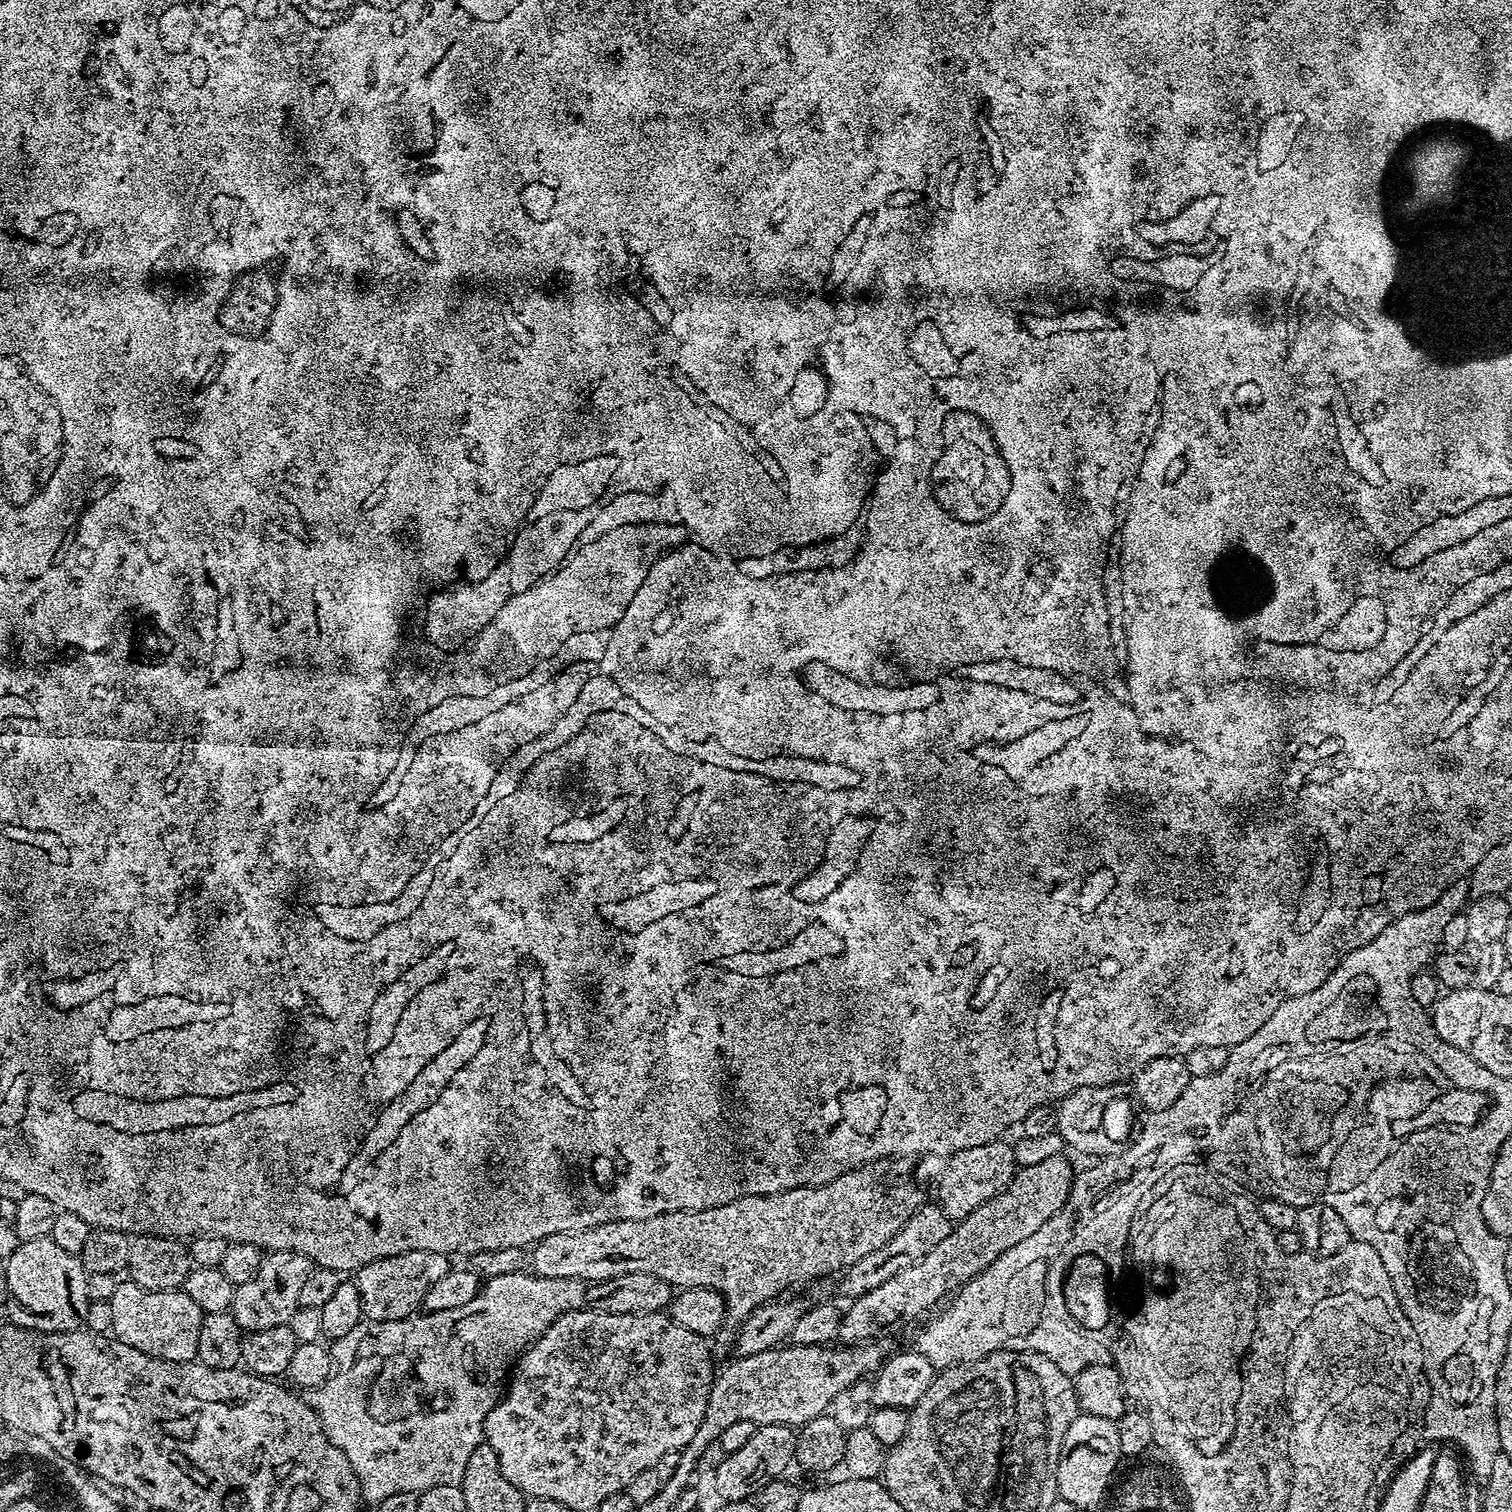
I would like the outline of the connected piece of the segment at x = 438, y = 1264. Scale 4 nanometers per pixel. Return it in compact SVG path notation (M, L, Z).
M406 1250L402 1254L394 1254L390 1258L378 1258L366 1266L362 1266L354 1273L354 1283L358 1286L358 1292L362 1298L362 1310L365 1317L378 1322L394 1322L406 1320L409 1316L417 1315L423 1309L426 1293L439 1282L446 1278L450 1271L449 1257L443 1252L431 1252L430 1250Z

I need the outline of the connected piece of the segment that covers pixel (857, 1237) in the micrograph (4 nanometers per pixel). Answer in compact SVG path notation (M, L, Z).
M887 1156L881 1160L871 1160L857 1168L846 1170L846 1174L842 1174L833 1180L827 1180L824 1184L813 1184L806 1188L795 1188L794 1190L786 1190L778 1194L766 1194L765 1196L743 1196L737 1200L726 1202L722 1206L714 1206L706 1210L667 1212L645 1220L619 1220L618 1222L606 1222L602 1226L594 1226L593 1228L550 1234L531 1245L530 1268L535 1275L542 1278L574 1278L585 1282L608 1280L611 1276L613 1279L620 1277L622 1274L634 1274L635 1272L654 1274L654 1278L662 1278L667 1281L671 1281L672 1276L692 1276L692 1280L690 1280L691 1287L709 1288L724 1296L724 1304L728 1307L727 1323L736 1326L743 1323L744 1319L759 1304L766 1304L777 1299L783 1293L780 1292L783 1288L788 1288L791 1284L798 1283L799 1280L816 1280L819 1276L830 1275L831 1272L836 1272L835 1274L843 1273L844 1269L850 1267L854 1262L858 1262L858 1258L864 1257L865 1254L870 1254L873 1250L878 1250L878 1246L886 1246L888 1239L894 1234L898 1234L898 1230L902 1230L902 1226L906 1226L908 1219L919 1210L921 1204L925 1203L926 1200L926 1196L920 1193L920 1184L916 1181L915 1174L912 1173L912 1164L913 1161L908 1158Z

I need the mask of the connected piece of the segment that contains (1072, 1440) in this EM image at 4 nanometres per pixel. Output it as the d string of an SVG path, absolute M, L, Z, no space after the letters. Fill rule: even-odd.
M1078 1414L1066 1430L1056 1467L1056 1491L1059 1499L1074 1502L1081 1510L1096 1508L1104 1495L1109 1495L1112 1475L1122 1463L1115 1420Z

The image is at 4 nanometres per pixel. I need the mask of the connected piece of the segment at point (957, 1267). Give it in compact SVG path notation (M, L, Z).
M1061 1154L1045 1158L1025 1168L1017 1167L1014 1178L990 1202L982 1202L964 1220L953 1227L950 1234L930 1254L918 1258L914 1266L898 1270L894 1278L882 1282L870 1294L862 1294L851 1301L852 1304L840 1317L839 1343L844 1346L863 1344L880 1338L883 1332L908 1324L919 1318L923 1312L931 1313L940 1299L951 1297L969 1284L979 1272L984 1272L990 1262L994 1262L1010 1246L1026 1242L1030 1234L1044 1232L1047 1224L1063 1213L1064 1203L1073 1188L1074 1169L1068 1165L1067 1155Z

